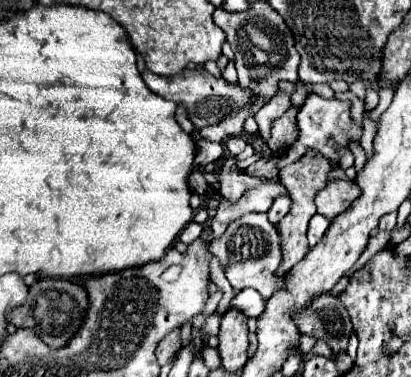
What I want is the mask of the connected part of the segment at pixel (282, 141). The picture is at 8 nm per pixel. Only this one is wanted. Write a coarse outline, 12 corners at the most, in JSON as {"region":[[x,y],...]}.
{"region":[[289,107],[273,123],[267,141],[273,155],[285,155],[299,137],[297,113]]}

